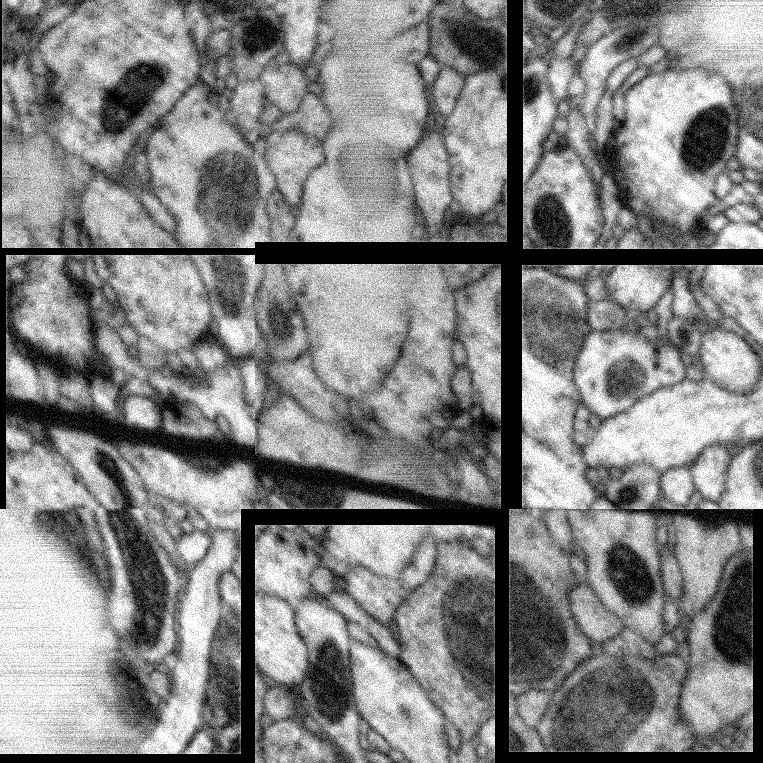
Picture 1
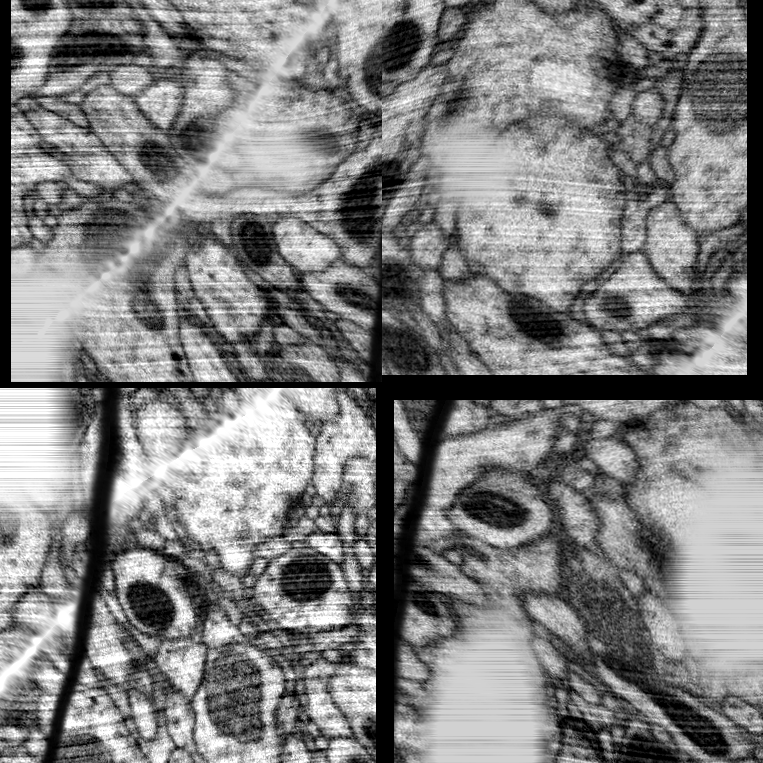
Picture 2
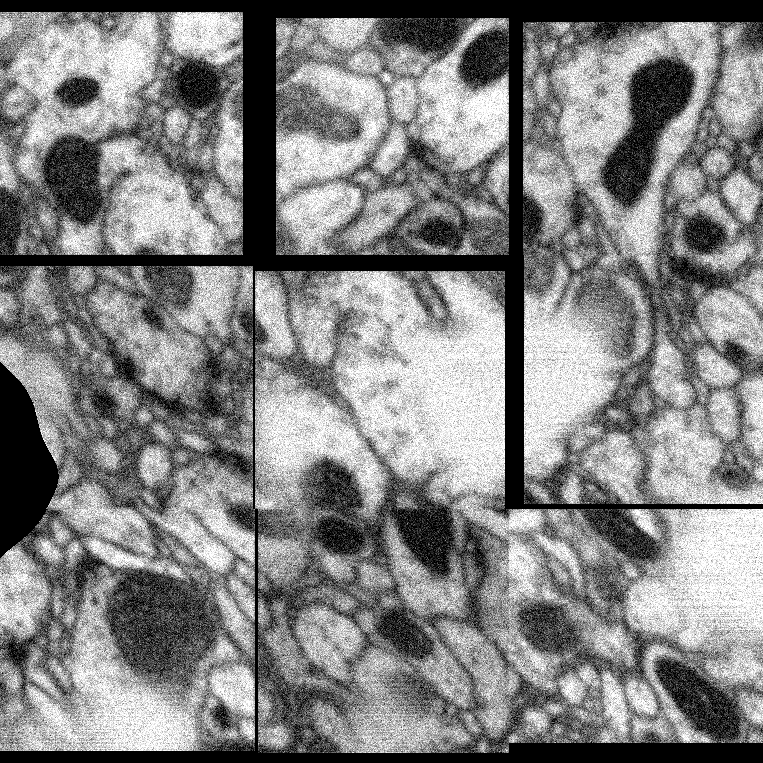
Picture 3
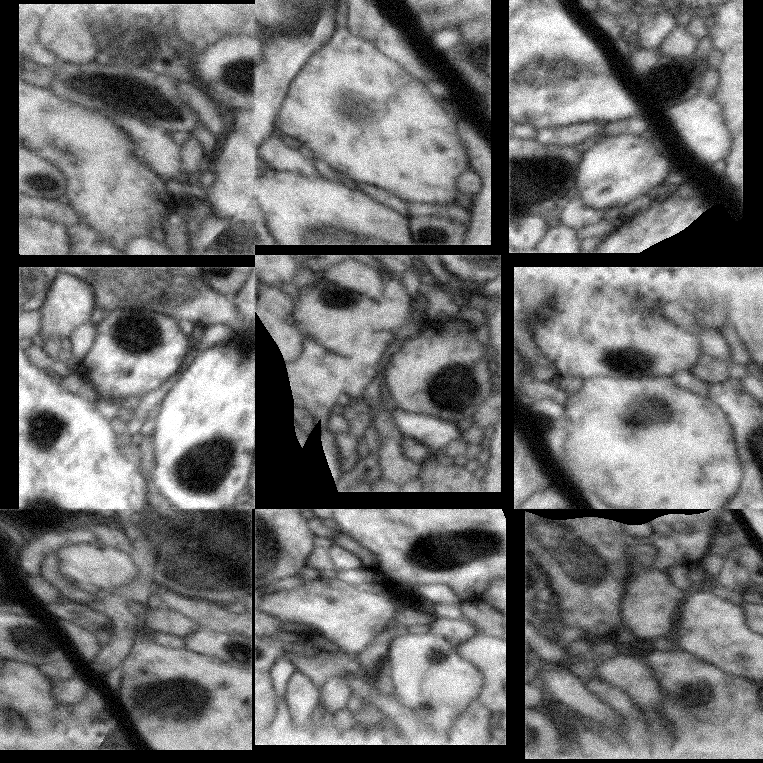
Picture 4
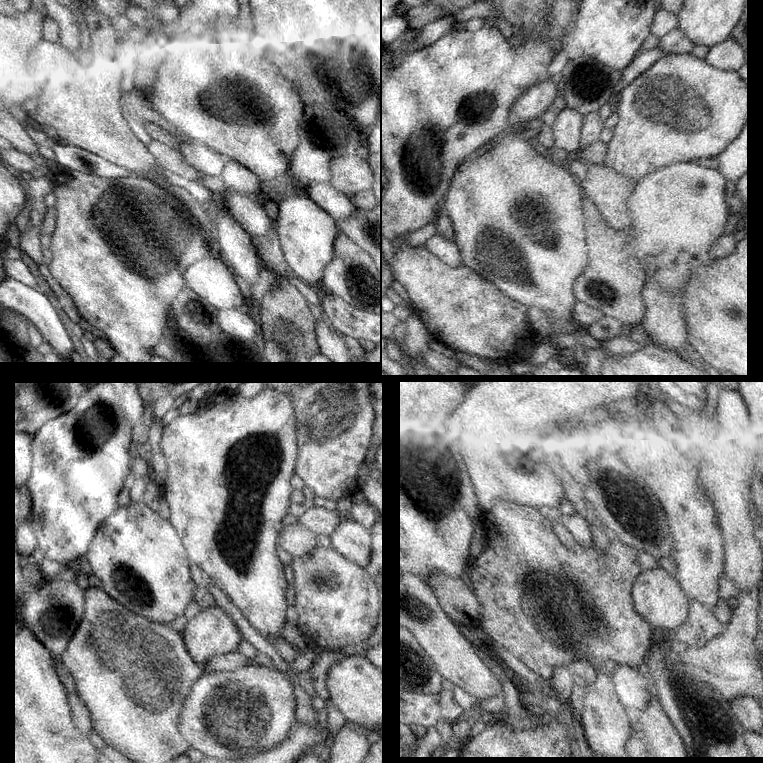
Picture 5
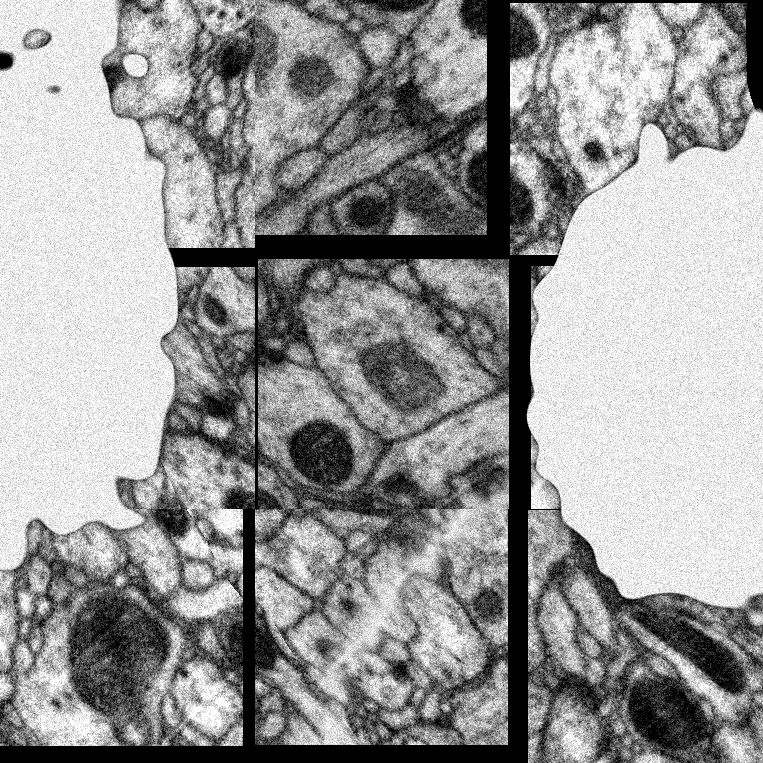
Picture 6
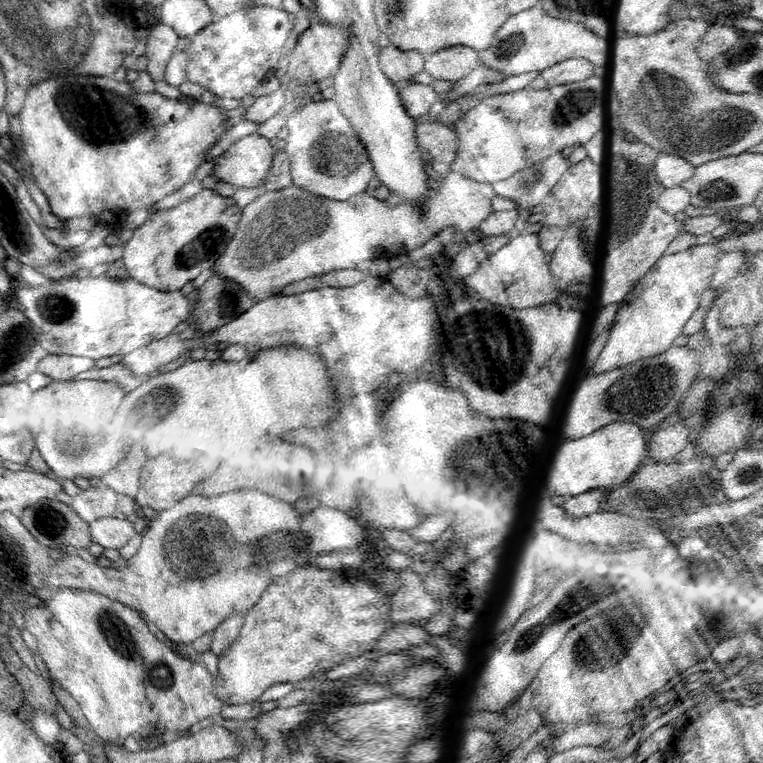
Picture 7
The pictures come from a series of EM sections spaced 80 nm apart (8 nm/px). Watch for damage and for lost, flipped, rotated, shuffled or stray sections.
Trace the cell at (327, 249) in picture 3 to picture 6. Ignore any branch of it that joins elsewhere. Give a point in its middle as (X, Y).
(300, 170)

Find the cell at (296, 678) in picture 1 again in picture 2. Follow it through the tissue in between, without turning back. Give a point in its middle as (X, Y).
(310, 254)

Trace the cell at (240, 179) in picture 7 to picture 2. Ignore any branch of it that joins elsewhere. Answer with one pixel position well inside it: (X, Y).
(184, 665)

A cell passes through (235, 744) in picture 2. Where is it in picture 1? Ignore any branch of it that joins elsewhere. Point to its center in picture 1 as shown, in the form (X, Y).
(613, 370)

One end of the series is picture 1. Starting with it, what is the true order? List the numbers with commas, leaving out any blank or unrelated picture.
1, 7, 5, 3, 4, 6, 2

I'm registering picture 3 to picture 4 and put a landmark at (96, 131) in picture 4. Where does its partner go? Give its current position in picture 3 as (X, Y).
(656, 499)

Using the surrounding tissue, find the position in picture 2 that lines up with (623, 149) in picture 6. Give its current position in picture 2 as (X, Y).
(260, 534)

